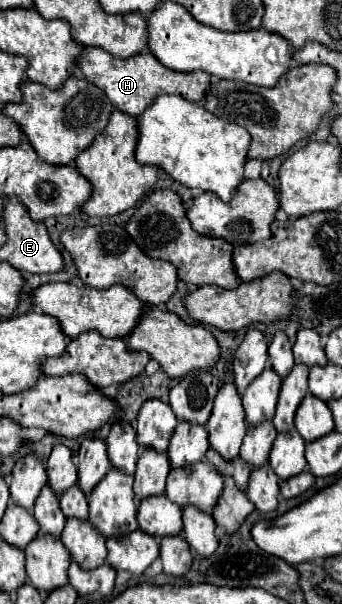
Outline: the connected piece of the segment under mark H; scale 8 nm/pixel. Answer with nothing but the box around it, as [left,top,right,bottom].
[78,47,212,115]

